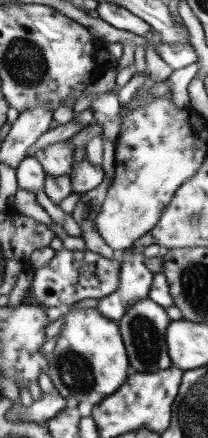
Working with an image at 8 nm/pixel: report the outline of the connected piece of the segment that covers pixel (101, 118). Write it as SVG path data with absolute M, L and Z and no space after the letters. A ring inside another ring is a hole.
M113 92L97 94L88 108L93 111L93 121L104 127L102 136L115 143L122 124L120 115L122 105L119 104L118 95Z

